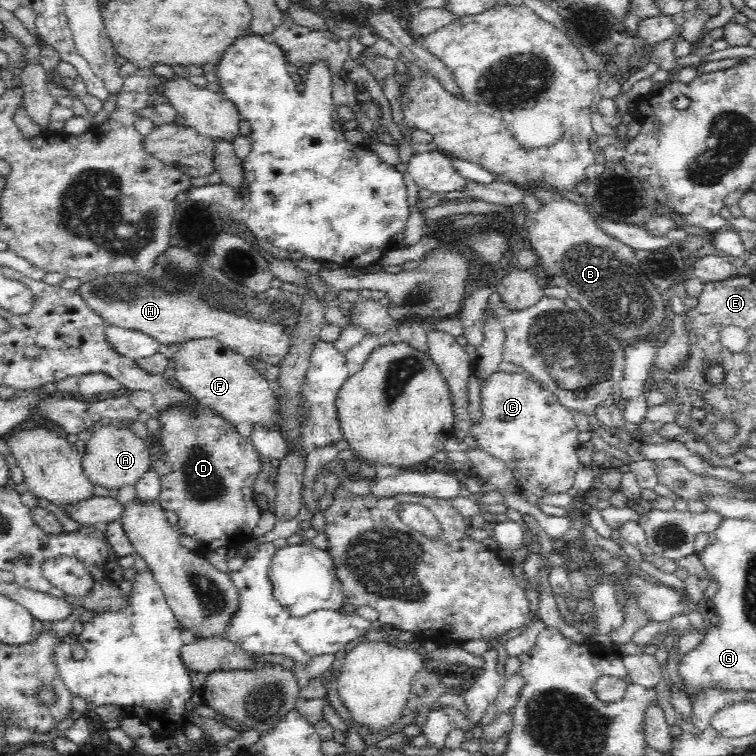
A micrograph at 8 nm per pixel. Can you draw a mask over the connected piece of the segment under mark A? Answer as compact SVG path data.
M106 421L99 430L95 430L86 442L86 450L81 457L84 472L94 486L107 489L122 488L136 484L153 465L152 452L148 441L140 438L136 432L126 429L117 423Z

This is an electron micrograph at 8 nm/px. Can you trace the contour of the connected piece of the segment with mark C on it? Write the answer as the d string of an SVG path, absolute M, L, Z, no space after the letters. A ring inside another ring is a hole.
M494 371L481 381L480 390L480 416L472 422L468 434L474 438L476 446L490 456L502 460L506 468L518 480L519 487L528 492L534 492L542 499L543 494L566 493L573 487L576 470L582 466L578 461L576 452L580 448L576 423L573 413L566 411L556 395L545 390L538 382L524 377L519 373Z

